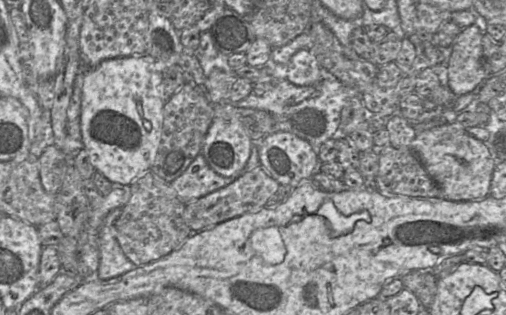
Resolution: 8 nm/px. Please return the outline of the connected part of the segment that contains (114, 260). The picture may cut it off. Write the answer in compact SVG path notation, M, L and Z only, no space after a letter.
M121 208L111 210L104 218L99 230L99 267L96 277L101 280L120 276L136 267L126 257L115 237L115 222L121 212Z

